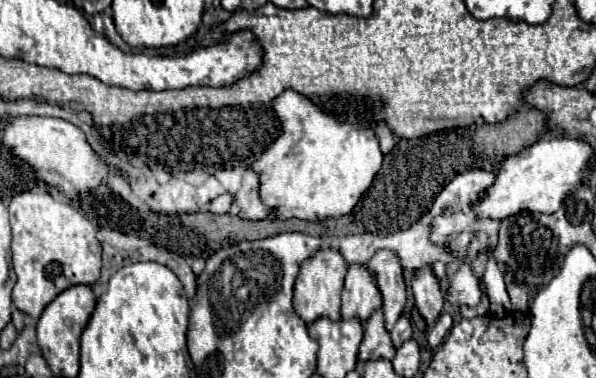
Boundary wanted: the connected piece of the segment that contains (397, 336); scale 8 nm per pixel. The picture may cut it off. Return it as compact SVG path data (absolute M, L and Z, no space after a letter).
M401 316L401 318L397 320L397 324L393 326L393 330L391 330L391 340L393 340L395 348L399 348L405 340L409 340L411 334L413 334L413 324L411 324L411 320L405 318L405 316Z

